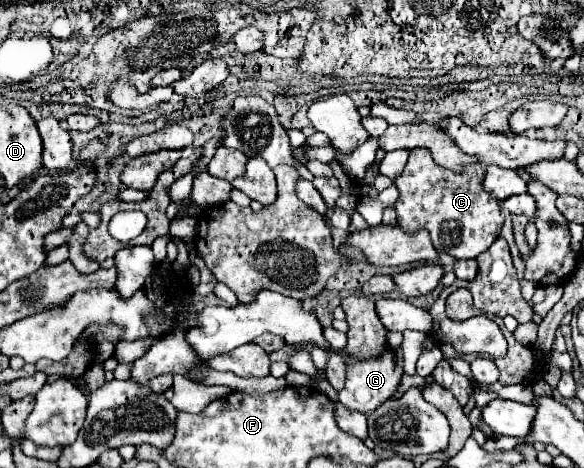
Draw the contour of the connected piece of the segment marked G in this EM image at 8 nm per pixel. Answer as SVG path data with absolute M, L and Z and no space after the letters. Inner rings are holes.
M389 349L385 355L375 359L345 359L345 363L347 363L347 381L343 391L339 393L339 403L343 407L367 415L367 411L375 411L383 401L395 395L399 379L403 375L401 349Z

